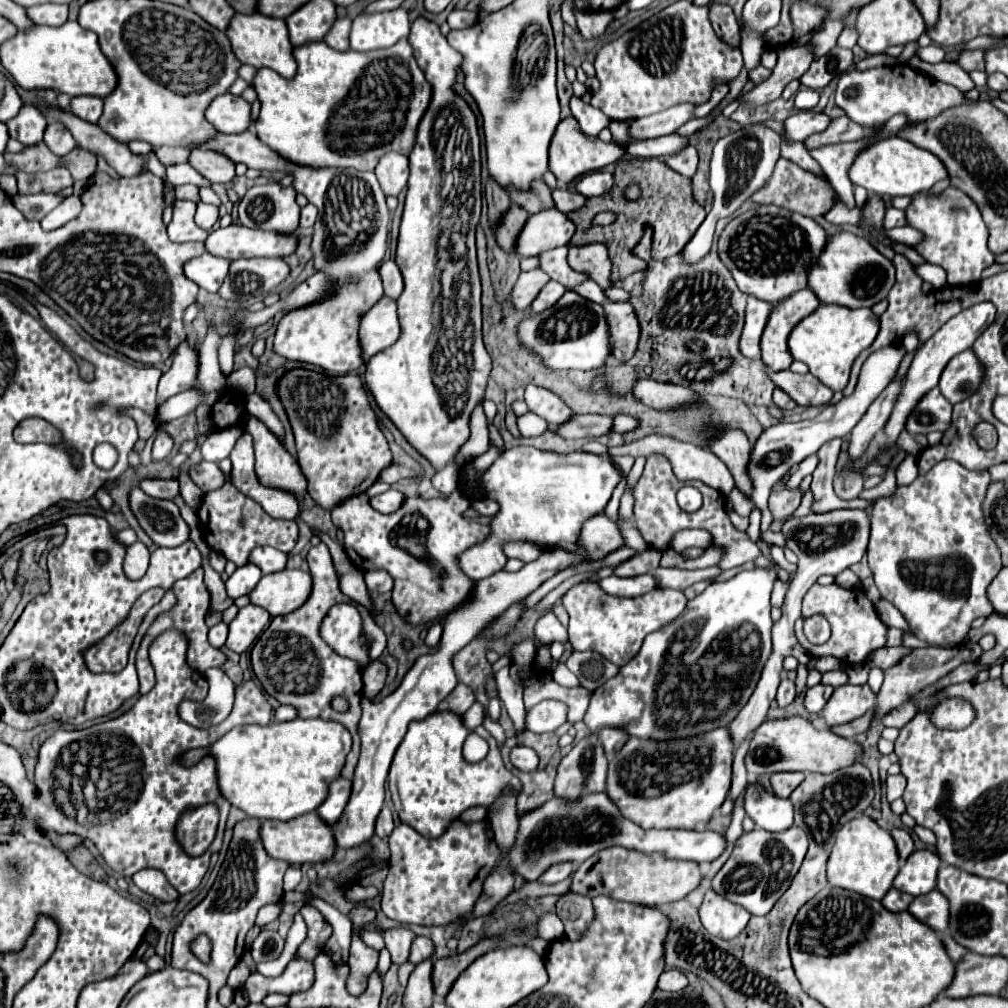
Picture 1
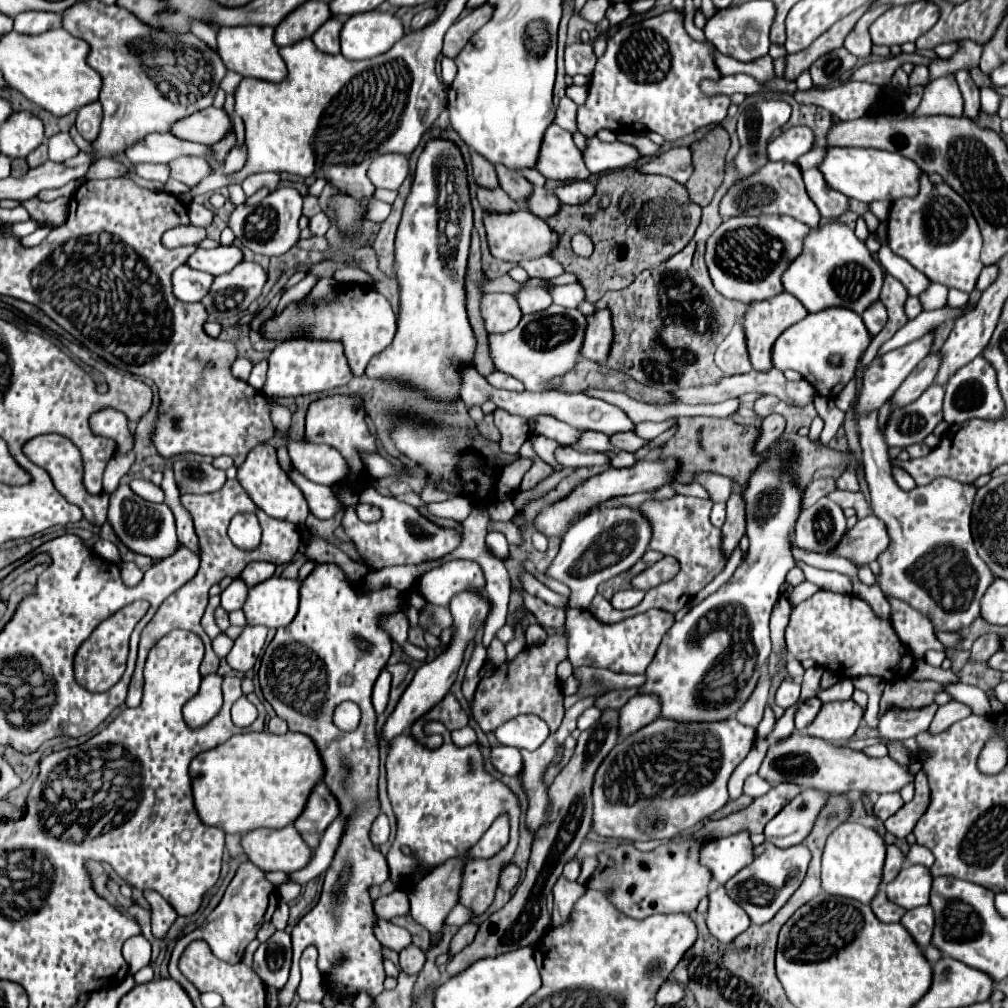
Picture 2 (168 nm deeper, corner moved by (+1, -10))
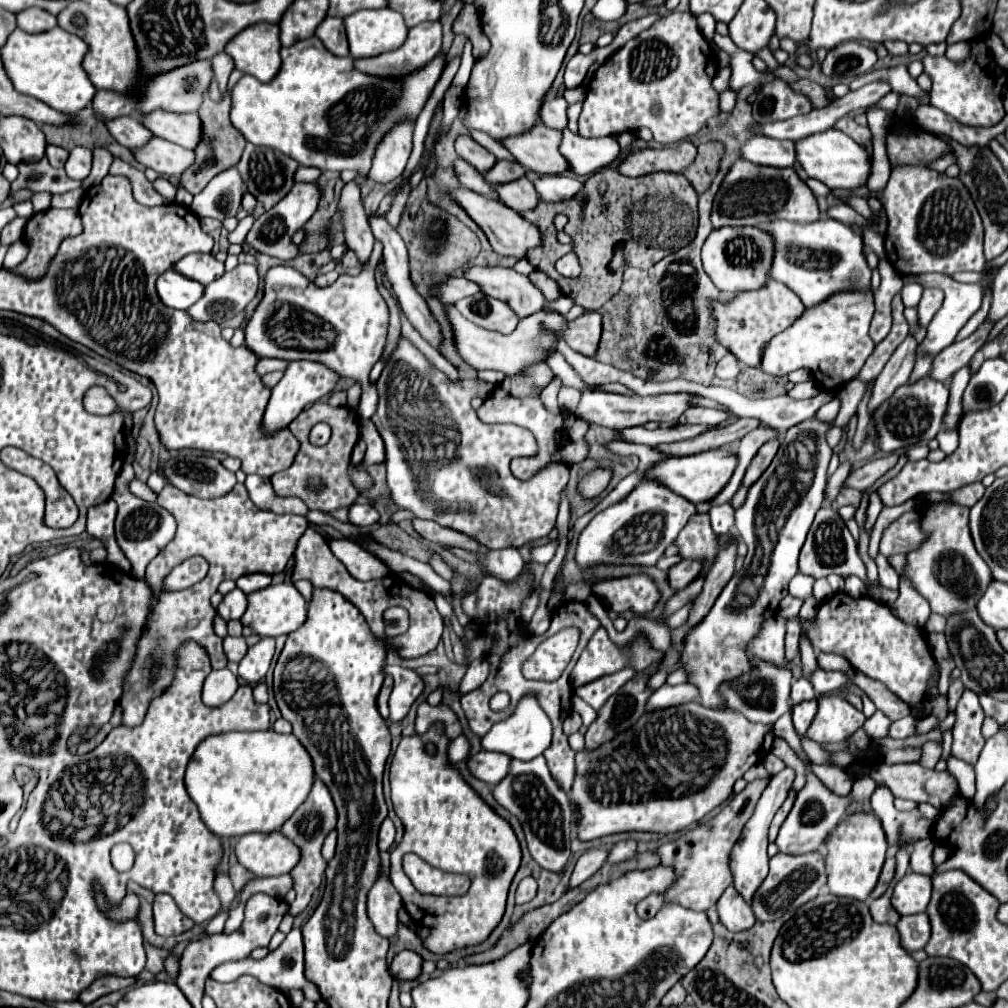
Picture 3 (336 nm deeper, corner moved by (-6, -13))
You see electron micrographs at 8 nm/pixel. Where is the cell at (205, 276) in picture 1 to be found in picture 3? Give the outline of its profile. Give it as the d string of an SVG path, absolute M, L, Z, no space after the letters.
M167 270L165 274L161 274L155 286L159 300L173 310L187 310L203 294L203 286L199 282L181 278L181 274L177 274L175 270Z

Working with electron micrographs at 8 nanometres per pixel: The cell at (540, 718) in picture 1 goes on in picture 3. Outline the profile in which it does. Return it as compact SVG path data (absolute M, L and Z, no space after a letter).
M527 694L525 698L521 698L517 708L513 710L513 714L509 718L493 724L493 728L481 738L483 750L501 752L515 760L525 760L525 762L543 754L549 748L549 744L551 744L551 722L533 694Z

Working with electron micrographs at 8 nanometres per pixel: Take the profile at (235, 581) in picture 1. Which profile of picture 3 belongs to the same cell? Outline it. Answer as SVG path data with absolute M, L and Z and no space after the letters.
M235 588L233 592L229 592L229 594L223 596L221 604L217 606L217 614L219 614L225 622L229 622L229 620L239 620L239 618L243 616L245 608L247 608L247 596L245 596L241 590Z

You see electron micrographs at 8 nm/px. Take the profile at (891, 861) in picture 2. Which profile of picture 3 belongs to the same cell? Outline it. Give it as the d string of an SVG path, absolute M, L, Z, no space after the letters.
M887 858L885 864L883 864L883 870L881 870L879 882L877 882L877 886L873 888L873 892L871 892L869 898L879 898L879 896L887 890L889 882L893 880L893 874L895 874L895 858Z

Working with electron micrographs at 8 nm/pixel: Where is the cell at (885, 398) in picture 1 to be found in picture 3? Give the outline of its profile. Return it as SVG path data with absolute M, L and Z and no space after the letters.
M985 320L969 338L955 342L955 344L947 346L945 350L941 350L933 360L933 368L931 368L929 376L945 382L951 374L955 374L957 370L967 366L969 360L973 358L973 354L987 342L991 328L993 328L993 322Z

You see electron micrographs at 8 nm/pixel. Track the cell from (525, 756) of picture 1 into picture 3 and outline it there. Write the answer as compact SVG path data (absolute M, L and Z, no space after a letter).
M481 750L479 754L469 756L467 766L475 778L479 778L487 784L497 784L509 772L509 762L511 762L511 758L505 758L503 754L489 754L489 752Z

